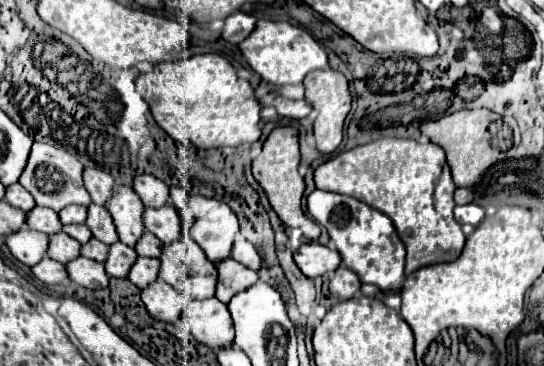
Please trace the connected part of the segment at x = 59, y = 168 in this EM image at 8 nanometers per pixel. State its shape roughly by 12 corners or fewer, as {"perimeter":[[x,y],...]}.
{"perimeter":[[33,143],[19,183],[35,205],[89,205],[83,165]]}

